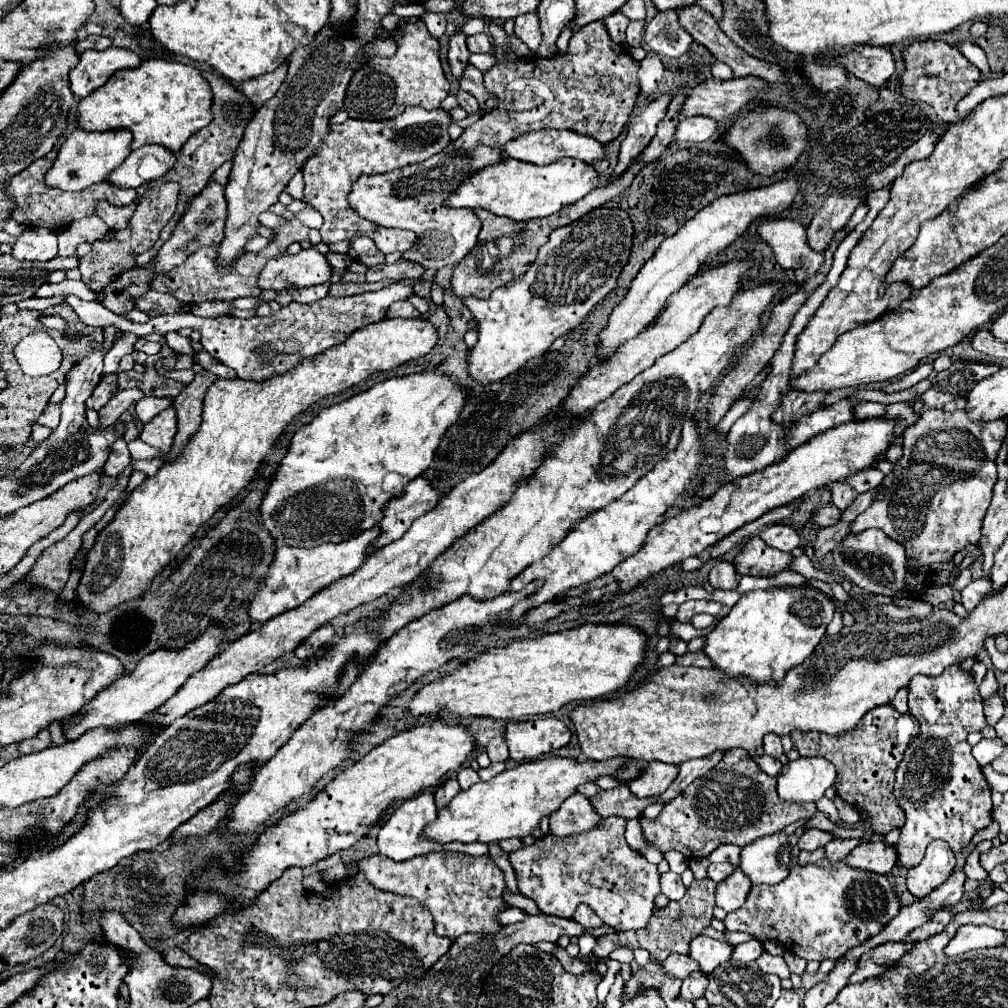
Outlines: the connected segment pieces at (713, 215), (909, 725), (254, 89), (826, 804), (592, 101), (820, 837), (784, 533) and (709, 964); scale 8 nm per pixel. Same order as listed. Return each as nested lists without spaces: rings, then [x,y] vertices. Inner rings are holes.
[[[788,178],[788,180],[776,182],[772,186],[756,188],[750,192],[720,196],[718,200],[708,204],[708,208],[700,210],[692,220],[688,220],[684,226],[680,226],[680,230],[674,236],[666,238],[660,244],[660,248],[656,250],[656,254],[642,266],[642,270],[634,278],[626,298],[612,312],[608,326],[600,334],[600,352],[598,352],[596,362],[598,364],[604,362],[604,358],[608,354],[612,354],[622,342],[640,334],[658,316],[658,312],[662,310],[668,296],[678,292],[682,288],[682,284],[686,284],[698,272],[698,266],[702,266],[702,262],[708,256],[718,254],[730,242],[734,242],[750,226],[752,220],[756,220],[760,216],[774,216],[774,214],[780,214],[782,210],[786,210],[790,206],[790,202],[794,200],[796,192],[798,192],[798,182],[794,178]]]
[[[892,704],[872,708],[852,728],[852,732],[842,732],[840,736],[828,736],[820,732],[792,732],[794,748],[800,756],[822,756],[836,766],[836,794],[854,806],[858,812],[866,812],[868,824],[876,834],[888,834],[894,828],[904,826],[904,810],[894,800],[894,780],[896,768],[904,756],[904,750],[918,734],[918,720],[912,714],[900,714]]]
[[[284,62],[276,72],[270,72],[268,76],[258,76],[256,80],[244,80],[244,84],[240,84],[238,88],[240,92],[246,94],[246,98],[252,100],[256,108],[260,108],[266,100],[270,100],[276,94],[276,90],[286,78],[286,70],[288,70],[288,62]]]
[[[822,798],[822,800],[818,800],[818,802],[816,802],[816,808],[818,808],[820,812],[824,812],[832,822],[840,822],[838,810],[836,810],[836,806],[834,806],[834,802],[832,802],[832,800]]]
[[[592,22],[588,26],[582,26],[574,32],[570,38],[568,54],[552,56],[550,60],[544,58],[530,58],[524,62],[500,62],[492,70],[484,74],[484,84],[490,92],[498,96],[498,108],[480,118],[476,124],[466,128],[462,136],[454,142],[448,144],[440,154],[420,162],[420,164],[408,164],[400,170],[384,172],[384,174],[374,174],[374,176],[360,176],[348,194],[348,204],[366,220],[386,226],[386,228],[402,228],[402,230],[412,230],[416,234],[416,244],[406,252],[404,260],[412,260],[422,264],[424,268],[444,268],[444,266],[454,266],[458,264],[478,242],[478,232],[480,232],[480,220],[472,210],[464,208],[448,208],[444,206],[444,198],[456,190],[456,184],[462,184],[468,176],[478,172],[484,166],[500,162],[498,150],[520,136],[520,132],[528,130],[540,130],[540,128],[562,128],[562,130],[572,130],[576,134],[586,134],[602,144],[608,144],[616,140],[626,126],[632,108],[636,104],[640,84],[638,84],[638,66],[626,48],[620,44],[612,42],[608,36],[608,30],[604,22]]]
[[[808,828],[800,840],[798,840],[798,846],[800,850],[816,850],[816,848],[822,848],[826,846],[834,836],[830,832],[824,832],[824,830],[818,830],[818,828]]]
[[[772,524],[766,530],[762,530],[758,534],[768,546],[782,550],[782,552],[792,552],[794,548],[800,546],[800,536],[794,528],[786,526],[786,524]]]
[[[696,936],[690,944],[690,956],[700,964],[700,970],[704,974],[710,974],[714,968],[732,958],[732,946],[722,940]]]

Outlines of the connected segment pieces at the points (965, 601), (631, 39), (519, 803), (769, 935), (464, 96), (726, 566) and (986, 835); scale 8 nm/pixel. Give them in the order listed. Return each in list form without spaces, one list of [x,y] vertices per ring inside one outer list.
[[[982,578],[982,580],[974,580],[970,582],[964,590],[962,590],[962,606],[972,612],[976,608],[976,604],[980,604],[982,600],[988,598],[992,586],[990,586],[990,580]]]
[[[630,22],[626,30],[628,46],[642,46],[642,30],[644,30],[644,22]]]
[[[542,758],[534,762],[518,764],[488,782],[472,784],[468,790],[460,790],[448,808],[438,812],[438,818],[424,828],[424,838],[440,844],[450,842],[500,842],[504,838],[524,838],[538,824],[542,816],[550,816],[560,804],[576,792],[576,786],[592,782],[598,776],[614,776],[626,758],[602,760],[602,762],[578,762],[570,758]]]
[[[826,858],[816,864],[806,866],[794,866],[786,880],[774,884],[774,886],[752,886],[746,902],[742,908],[726,914],[724,924],[726,930],[734,932],[746,932],[754,936],[760,942],[776,940],[780,942],[788,952],[804,958],[804,960],[836,960],[844,956],[850,948],[862,944],[864,940],[876,936],[900,910],[900,898],[894,892],[890,880],[882,874],[864,872],[858,868],[848,866],[846,862],[828,862]]]
[[[458,90],[456,98],[458,98],[458,106],[460,106],[460,108],[464,108],[468,114],[474,114],[474,112],[478,110],[478,102],[476,102],[476,98],[474,98],[474,96],[470,96],[468,92]]]
[[[716,562],[710,570],[710,584],[714,588],[722,588],[722,590],[732,590],[738,586],[738,574],[734,570],[734,566],[730,562]]]
[[[992,820],[986,828],[982,828],[982,830],[978,830],[978,832],[974,834],[972,844],[978,844],[978,842],[982,842],[982,840],[994,840],[996,836],[998,836],[998,824],[996,824],[996,820]]]

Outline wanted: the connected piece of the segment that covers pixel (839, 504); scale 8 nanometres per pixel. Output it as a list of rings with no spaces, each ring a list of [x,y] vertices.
[[[836,482],[836,484],[832,484],[830,492],[832,492],[832,504],[834,504],[838,510],[848,508],[848,506],[854,502],[854,498],[858,496],[858,492],[856,492],[852,486],[848,486],[846,482]]]

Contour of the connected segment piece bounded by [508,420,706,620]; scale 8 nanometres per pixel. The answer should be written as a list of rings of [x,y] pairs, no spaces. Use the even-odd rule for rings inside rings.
[[[686,420],[680,444],[674,452],[670,452],[646,476],[642,476],[624,496],[616,498],[606,508],[602,508],[602,510],[586,516],[582,522],[578,522],[576,528],[572,528],[566,534],[566,538],[560,544],[556,544],[556,548],[552,548],[552,552],[546,558],[524,568],[524,572],[520,572],[520,576],[516,576],[516,580],[512,580],[512,588],[508,588],[508,590],[512,590],[512,592],[520,590],[522,586],[526,586],[528,582],[534,582],[538,578],[542,578],[544,584],[540,590],[536,590],[532,596],[524,598],[522,602],[518,602],[512,608],[512,620],[518,620],[524,612],[528,612],[528,608],[536,608],[536,606],[564,594],[566,590],[570,590],[574,586],[592,582],[598,576],[608,574],[622,560],[636,554],[640,550],[640,546],[644,544],[648,530],[666,518],[664,516],[666,510],[672,506],[674,500],[678,500],[682,496],[682,492],[688,486],[690,476],[698,472],[700,460],[706,458],[696,448],[696,442],[698,442],[698,428],[692,420]]]

